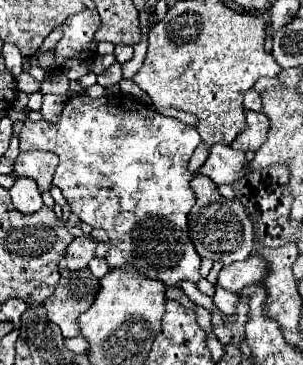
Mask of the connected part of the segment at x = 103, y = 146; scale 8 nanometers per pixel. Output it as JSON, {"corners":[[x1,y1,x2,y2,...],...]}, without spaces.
{"corners":[[87,94,69,98,57,124,49,124,47,120,25,120,19,132,21,150,49,150,59,156,53,184,61,188,71,212,75,212,81,222,91,228,103,228,109,234,111,246,105,256,109,266,119,268,133,262,143,274,157,280,161,278,167,286,179,286,181,280,197,282,201,278,201,256,197,256,197,250,187,236,187,214,195,204,193,190,189,188,193,172,189,172,187,164,199,140,199,132,193,126,187,126,177,118,161,116,131,96,91,98]]}

